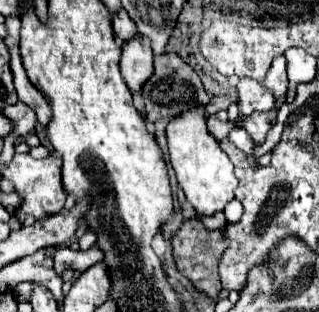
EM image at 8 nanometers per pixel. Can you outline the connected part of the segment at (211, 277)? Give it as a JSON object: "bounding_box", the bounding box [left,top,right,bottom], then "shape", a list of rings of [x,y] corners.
{"bounding_box":[173,218,225,296],"shape":[[[193,218],[187,220],[181,230],[173,236],[173,256],[177,262],[177,270],[187,276],[197,290],[205,292],[207,296],[219,296],[221,292],[221,282],[219,282],[219,274],[217,274],[217,262],[221,258],[225,250],[225,240],[223,240],[223,230],[207,230],[201,220]]]}

